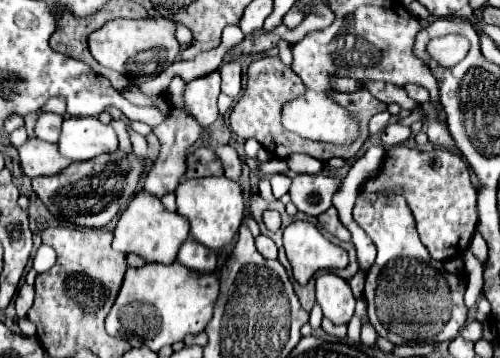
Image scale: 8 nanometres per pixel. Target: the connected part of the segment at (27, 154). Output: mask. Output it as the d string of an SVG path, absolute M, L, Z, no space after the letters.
M39 138L27 140L19 148L19 158L21 158L21 168L29 178L53 176L71 164L69 158L61 156L57 144L51 144Z

